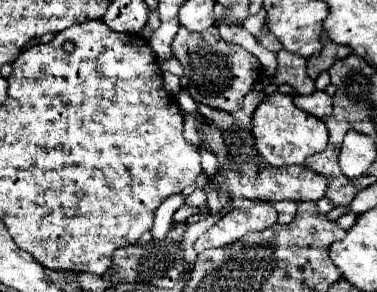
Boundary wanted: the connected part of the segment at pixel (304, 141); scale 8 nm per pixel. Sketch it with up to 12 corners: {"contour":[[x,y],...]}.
{"contour":[[275,91],[253,113],[257,153],[303,165],[327,127]]}

